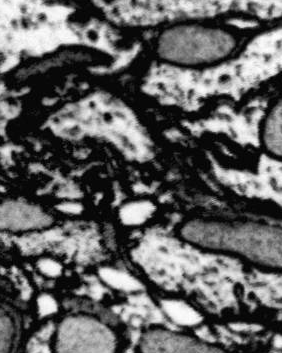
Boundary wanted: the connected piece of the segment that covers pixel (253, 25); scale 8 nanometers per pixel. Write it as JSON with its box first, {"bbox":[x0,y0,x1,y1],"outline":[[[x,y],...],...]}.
{"bbox":[224,16,262,32],"outline":[[[228,16],[224,20],[224,26],[232,28],[232,30],[240,30],[240,32],[252,32],[252,30],[258,30],[262,26],[260,20],[256,18],[246,18],[246,16]]]}

